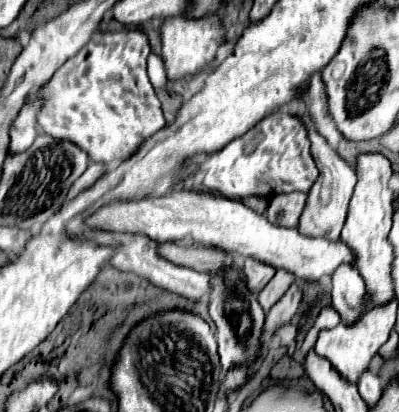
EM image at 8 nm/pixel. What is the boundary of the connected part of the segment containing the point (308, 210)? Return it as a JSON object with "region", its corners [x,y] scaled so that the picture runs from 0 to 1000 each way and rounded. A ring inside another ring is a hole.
{"region":[[[767,269],[767,274],[752,274],[752,284],[762,289],[762,299],[767,299],[772,313],[777,313],[782,381],[787,381],[797,410],[802,410],[802,430],[792,434],[792,444],[787,444],[782,459],[777,459],[777,473],[772,473],[762,517],[757,517],[752,541],[747,541],[747,561],[762,566],[762,570],[777,570],[777,575],[812,575],[812,580],[822,580],[822,585],[847,585],[847,580],[852,580],[852,561],[857,561],[857,546],[862,546],[862,532],[867,532],[872,488],[877,488],[882,464],[887,464],[887,449],[892,449],[892,420],[887,420],[887,410],[817,347],[817,337],[807,337],[807,333],[792,323],[787,294],[782,294],[782,284],[772,279],[772,269]]]}

